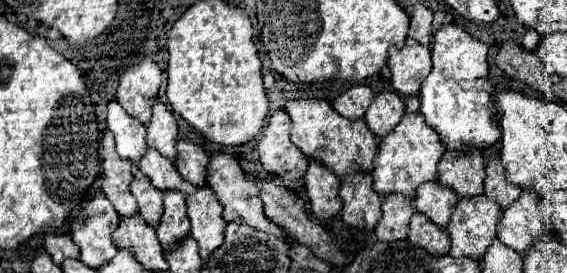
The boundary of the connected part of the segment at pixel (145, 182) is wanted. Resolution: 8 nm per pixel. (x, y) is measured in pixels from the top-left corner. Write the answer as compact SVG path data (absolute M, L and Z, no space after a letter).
M136 176L130 184L130 192L134 194L134 198L138 202L140 216L150 226L156 228L160 222L160 216L164 212L162 210L162 192L158 188L154 188L146 176Z

